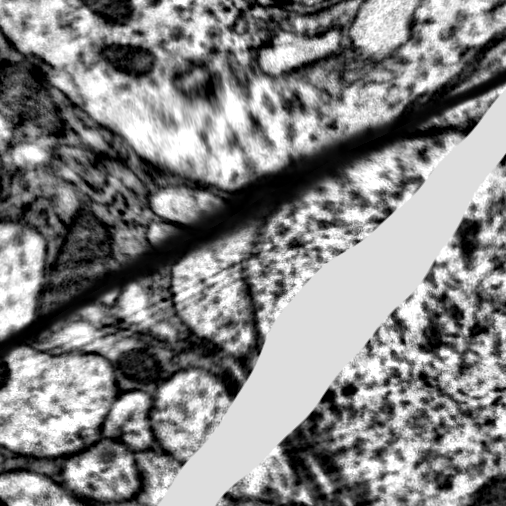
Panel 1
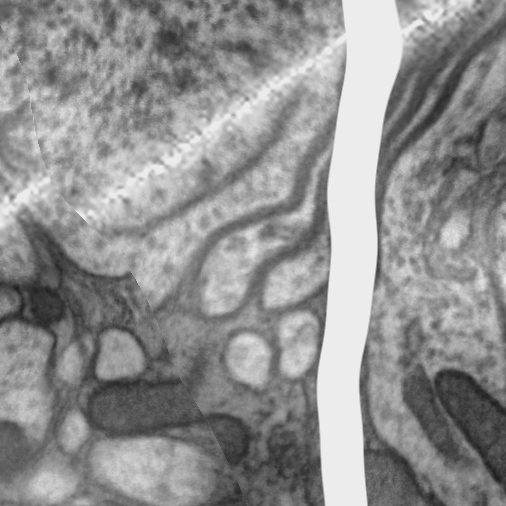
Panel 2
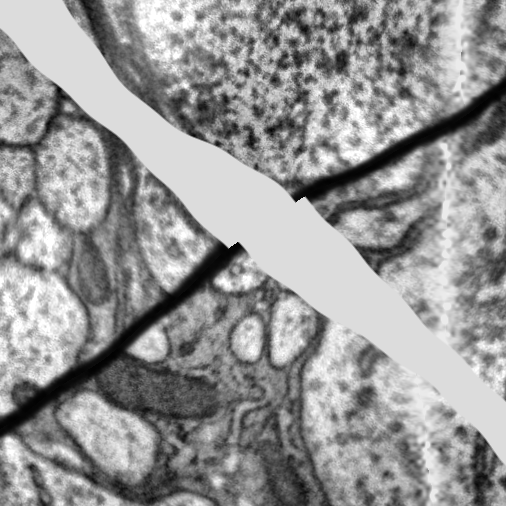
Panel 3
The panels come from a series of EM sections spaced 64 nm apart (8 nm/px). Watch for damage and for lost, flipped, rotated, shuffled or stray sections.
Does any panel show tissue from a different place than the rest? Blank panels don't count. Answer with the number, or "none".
none

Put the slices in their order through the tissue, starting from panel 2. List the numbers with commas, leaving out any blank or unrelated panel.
2, 1, 3

